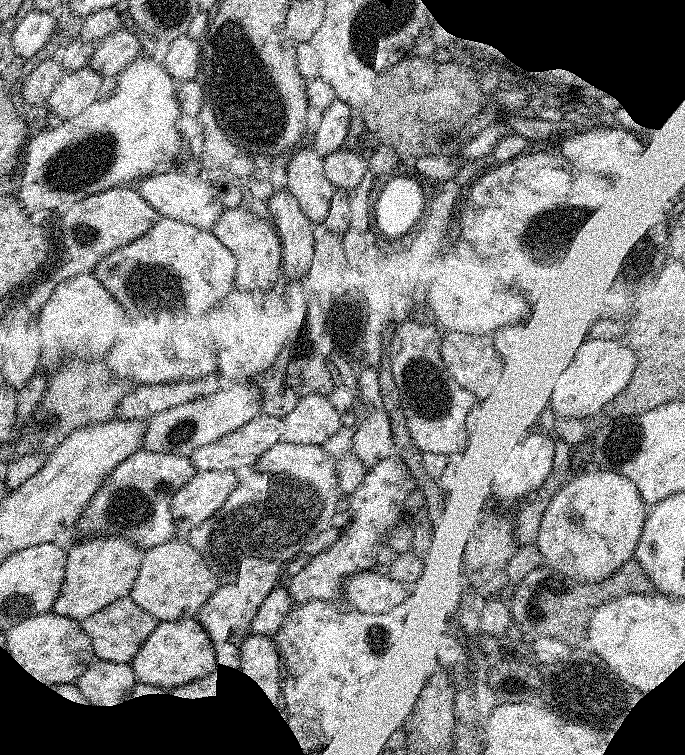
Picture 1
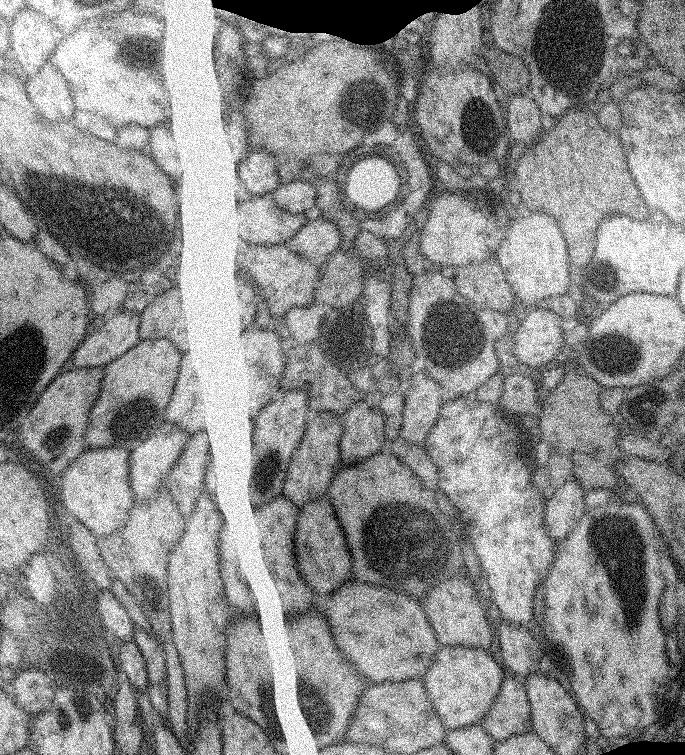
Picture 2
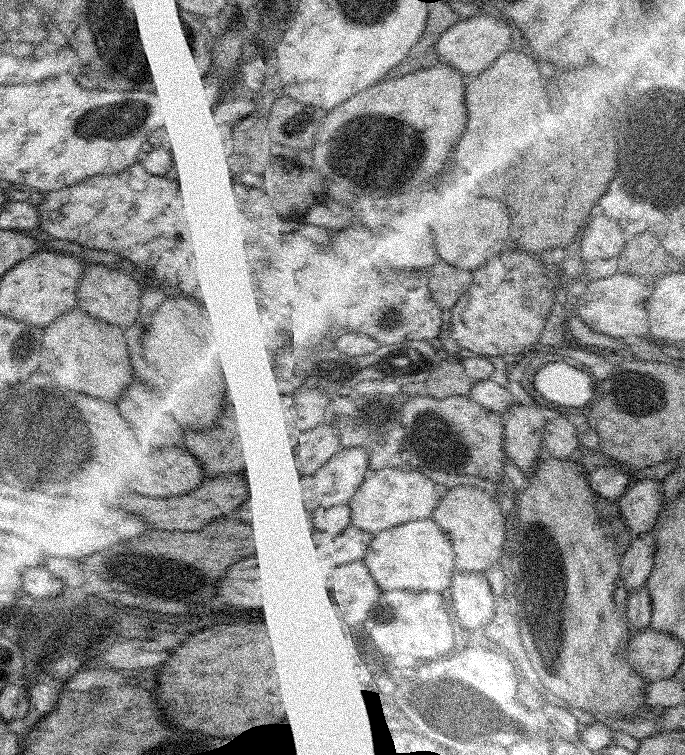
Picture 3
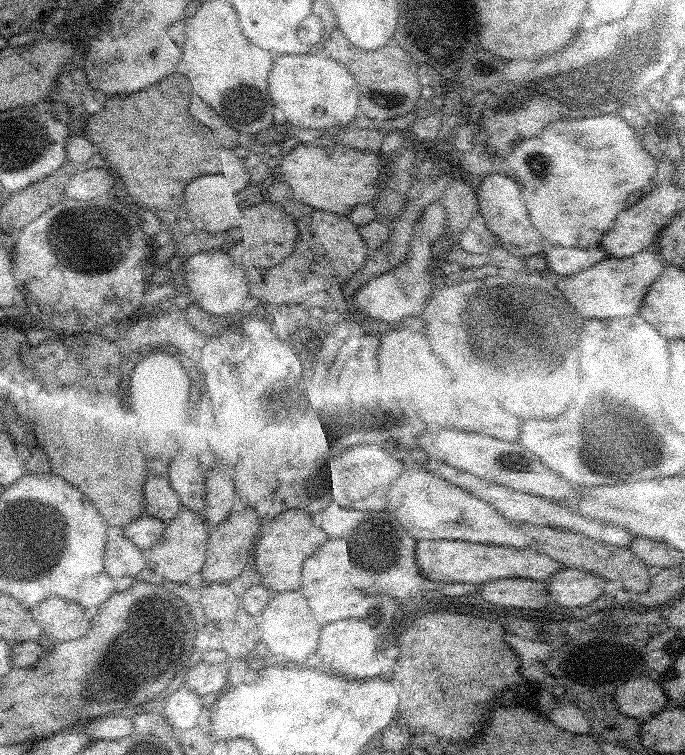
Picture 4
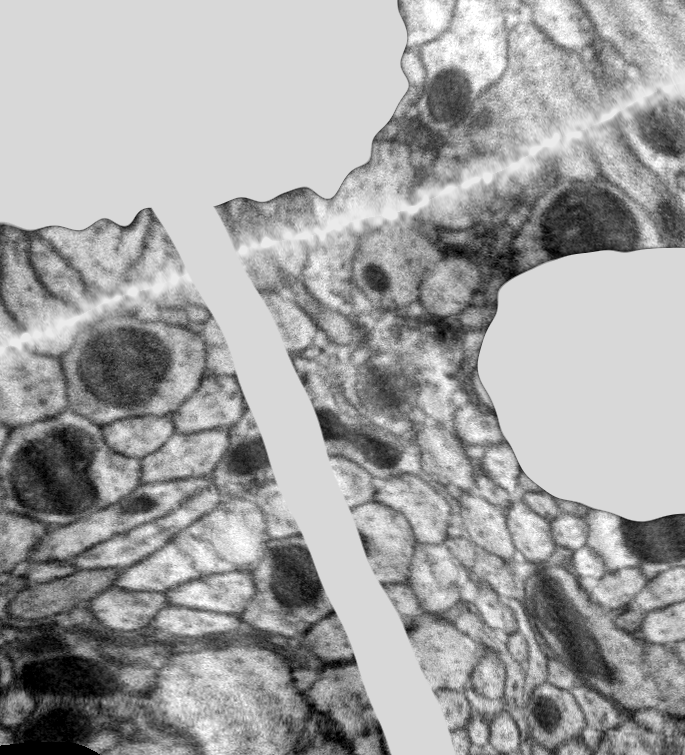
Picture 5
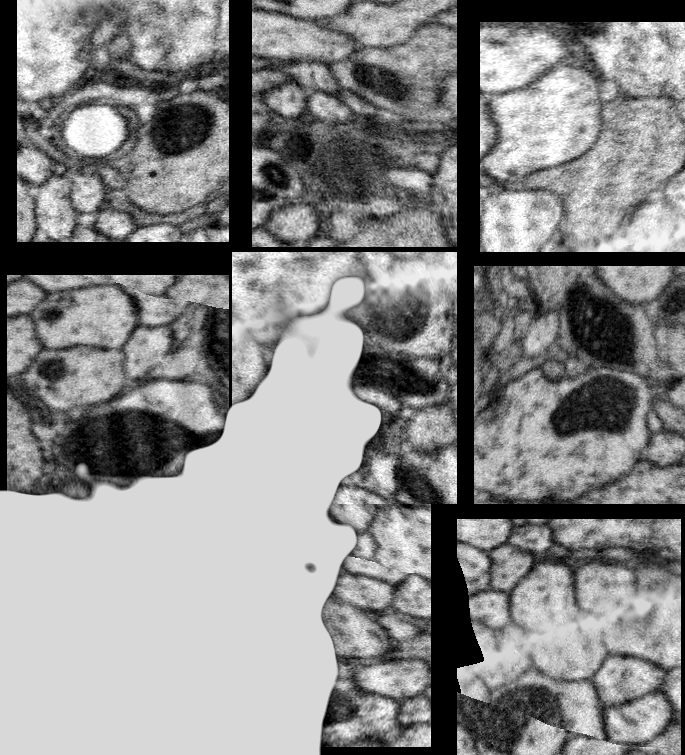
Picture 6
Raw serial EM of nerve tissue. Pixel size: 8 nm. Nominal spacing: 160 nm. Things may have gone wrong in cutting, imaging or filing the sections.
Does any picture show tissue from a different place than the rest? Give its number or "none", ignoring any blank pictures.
none

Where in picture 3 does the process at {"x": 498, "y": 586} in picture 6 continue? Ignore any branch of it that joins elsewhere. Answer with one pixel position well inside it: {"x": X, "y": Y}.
{"x": 9, "y": 248}

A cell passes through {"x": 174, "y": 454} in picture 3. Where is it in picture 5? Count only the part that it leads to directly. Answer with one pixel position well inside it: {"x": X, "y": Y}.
{"x": 58, "y": 471}

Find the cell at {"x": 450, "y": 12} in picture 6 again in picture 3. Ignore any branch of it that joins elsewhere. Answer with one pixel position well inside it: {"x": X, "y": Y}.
{"x": 310, "y": 492}

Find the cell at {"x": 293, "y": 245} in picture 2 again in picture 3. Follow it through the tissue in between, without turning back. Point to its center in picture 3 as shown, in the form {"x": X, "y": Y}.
{"x": 487, "y": 394}

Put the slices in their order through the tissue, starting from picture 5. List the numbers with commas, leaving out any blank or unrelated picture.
5, 4, 1, 2, 6, 3

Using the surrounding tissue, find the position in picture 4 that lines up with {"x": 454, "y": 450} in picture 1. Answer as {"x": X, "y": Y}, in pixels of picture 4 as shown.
{"x": 340, "y": 220}

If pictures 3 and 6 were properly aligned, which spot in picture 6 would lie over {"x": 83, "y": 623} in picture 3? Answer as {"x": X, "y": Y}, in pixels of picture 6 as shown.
{"x": 359, "y": 144}

